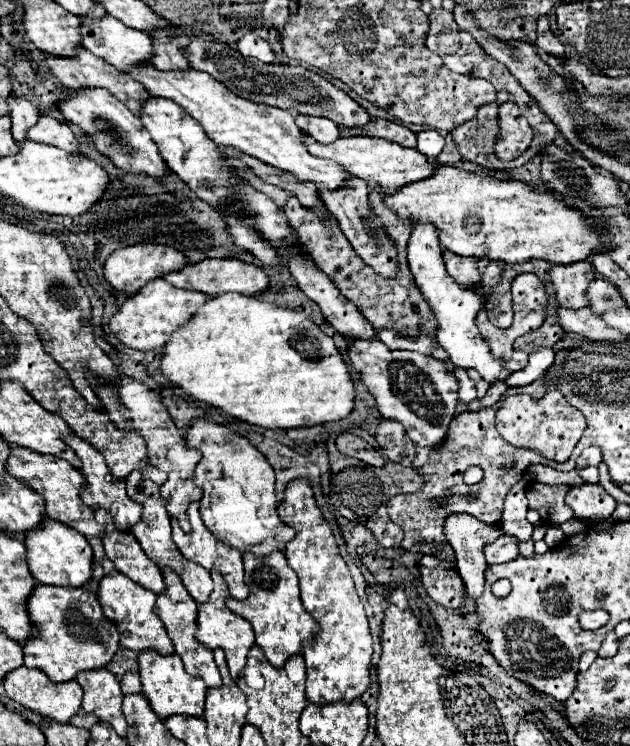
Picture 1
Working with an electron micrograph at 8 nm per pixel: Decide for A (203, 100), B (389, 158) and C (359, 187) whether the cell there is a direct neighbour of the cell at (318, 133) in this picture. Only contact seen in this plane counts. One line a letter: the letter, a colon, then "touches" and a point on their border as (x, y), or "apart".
A: touches (297, 124)
B: touches (320, 141)
C: apart

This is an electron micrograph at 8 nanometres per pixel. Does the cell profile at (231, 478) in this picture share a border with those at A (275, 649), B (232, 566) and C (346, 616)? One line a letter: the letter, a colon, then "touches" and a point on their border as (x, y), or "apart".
A: touches (265, 554)
B: touches (213, 533)
C: touches (287, 525)

